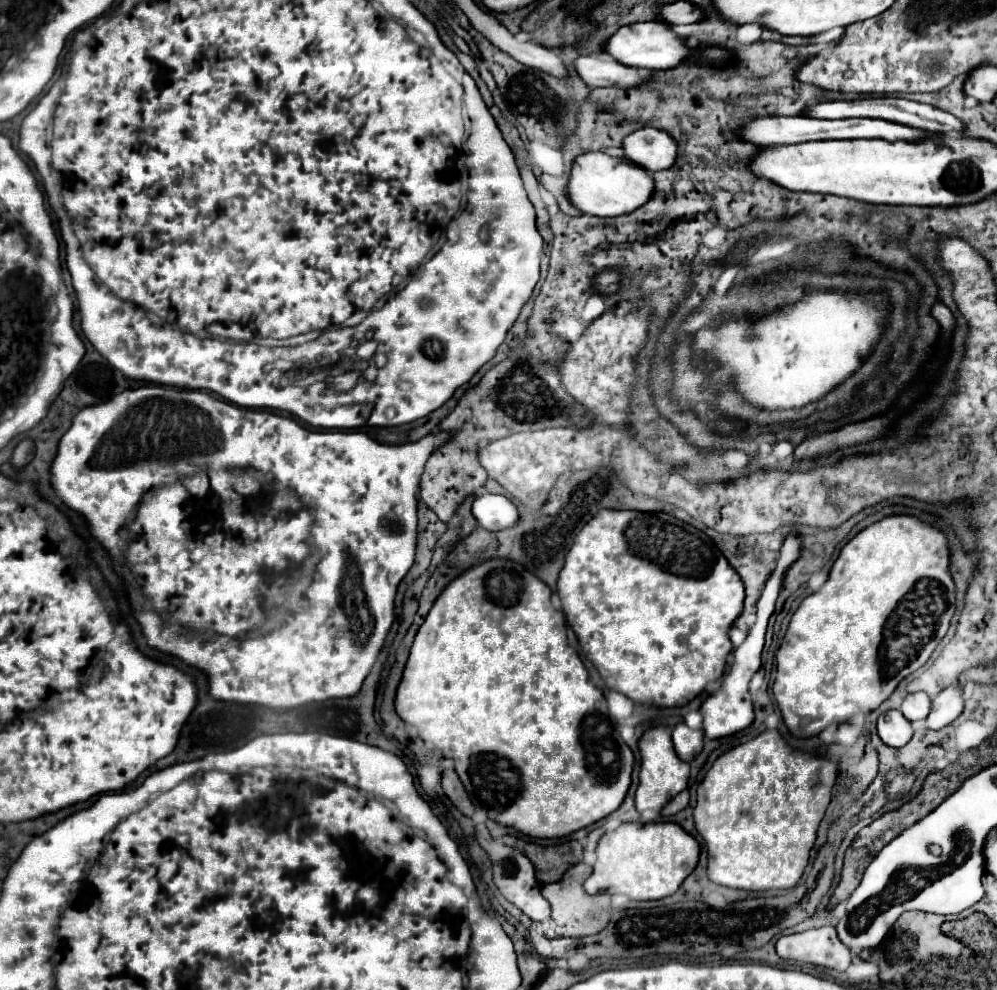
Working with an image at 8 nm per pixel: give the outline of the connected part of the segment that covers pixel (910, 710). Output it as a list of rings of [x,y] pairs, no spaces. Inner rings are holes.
[[[915,692],[915,694],[907,694],[903,704],[901,704],[901,712],[909,722],[919,722],[925,720],[929,716],[931,710],[931,700],[925,692]]]

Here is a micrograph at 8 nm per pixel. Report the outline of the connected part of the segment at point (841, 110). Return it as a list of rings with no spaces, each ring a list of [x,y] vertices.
[[[863,98],[863,100],[841,100],[841,102],[819,102],[811,104],[803,110],[803,116],[807,118],[819,118],[819,120],[835,120],[835,118],[879,118],[889,122],[901,122],[905,126],[929,130],[933,134],[949,134],[949,132],[963,132],[963,122],[955,118],[953,114],[947,114],[939,108],[933,108],[929,104],[919,104],[903,98]]]

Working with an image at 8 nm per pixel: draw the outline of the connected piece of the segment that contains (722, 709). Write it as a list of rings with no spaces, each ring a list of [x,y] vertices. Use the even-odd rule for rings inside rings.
[[[789,532],[783,546],[781,546],[777,566],[769,574],[769,578],[765,582],[765,588],[761,592],[761,598],[757,600],[757,620],[751,626],[747,640],[739,648],[733,650],[733,662],[731,662],[729,672],[721,680],[721,688],[717,692],[709,694],[701,704],[703,730],[705,730],[705,738],[709,738],[709,740],[731,736],[731,734],[747,728],[753,722],[753,704],[751,704],[751,698],[749,698],[749,680],[761,666],[761,650],[763,650],[763,644],[765,644],[765,628],[767,628],[767,622],[769,622],[771,614],[775,612],[775,600],[777,600],[779,590],[783,586],[783,578],[785,578],[787,570],[791,568],[791,564],[799,558],[799,554],[801,554],[801,536],[795,534],[795,532]]]

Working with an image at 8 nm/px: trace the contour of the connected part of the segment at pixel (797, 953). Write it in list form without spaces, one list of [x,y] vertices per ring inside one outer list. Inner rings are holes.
[[[833,926],[783,936],[777,940],[777,954],[785,960],[811,962],[835,970],[847,970],[851,964],[849,948],[837,938]]]

